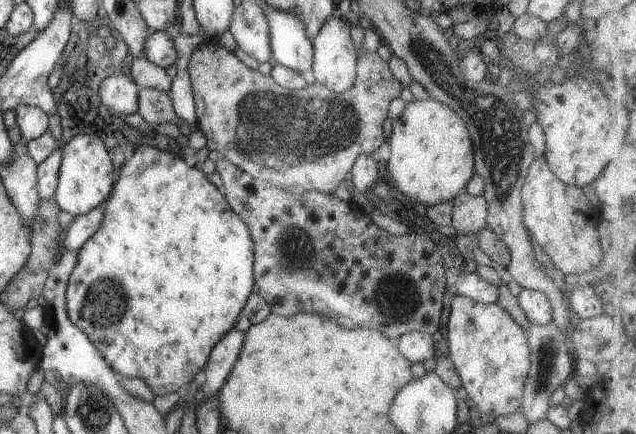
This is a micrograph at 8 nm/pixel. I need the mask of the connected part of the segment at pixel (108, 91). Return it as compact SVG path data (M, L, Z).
M125 70L100 82L98 95L102 105L118 116L138 112L139 86Z

